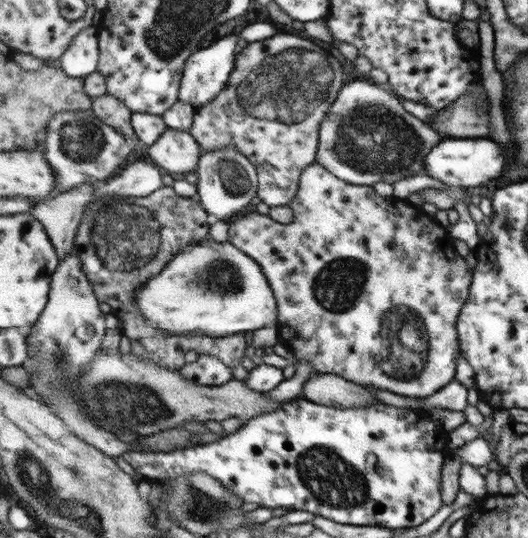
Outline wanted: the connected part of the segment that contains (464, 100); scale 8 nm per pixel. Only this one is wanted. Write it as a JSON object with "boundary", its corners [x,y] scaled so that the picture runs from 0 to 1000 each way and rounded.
{"boundary":[[[902,164],[892,178],[879,175],[860,193],[831,204],[811,232],[831,249],[862,258],[926,257],[924,199],[917,199],[915,206],[909,195],[903,197],[907,206],[896,201],[896,191],[911,191],[919,182],[919,165]]]}

